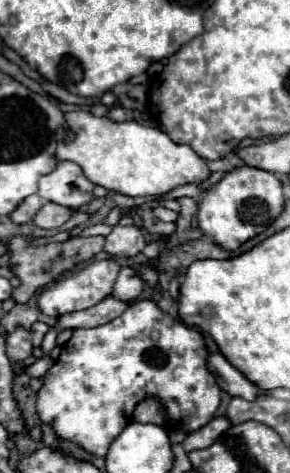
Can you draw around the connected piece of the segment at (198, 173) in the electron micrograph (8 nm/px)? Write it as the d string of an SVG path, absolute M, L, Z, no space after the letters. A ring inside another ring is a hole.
M72 111L66 113L66 121L70 129L76 133L76 139L72 143L64 143L64 131L58 131L58 159L60 161L74 161L84 169L84 175L94 183L100 185L108 191L116 191L122 195L130 197L154 197L154 195L164 195L180 185L202 185L212 173L202 157L194 153L192 147L188 145L178 145L174 143L164 131L148 125L140 125L138 121L124 121L124 123L114 123L106 117L94 117L88 111Z

